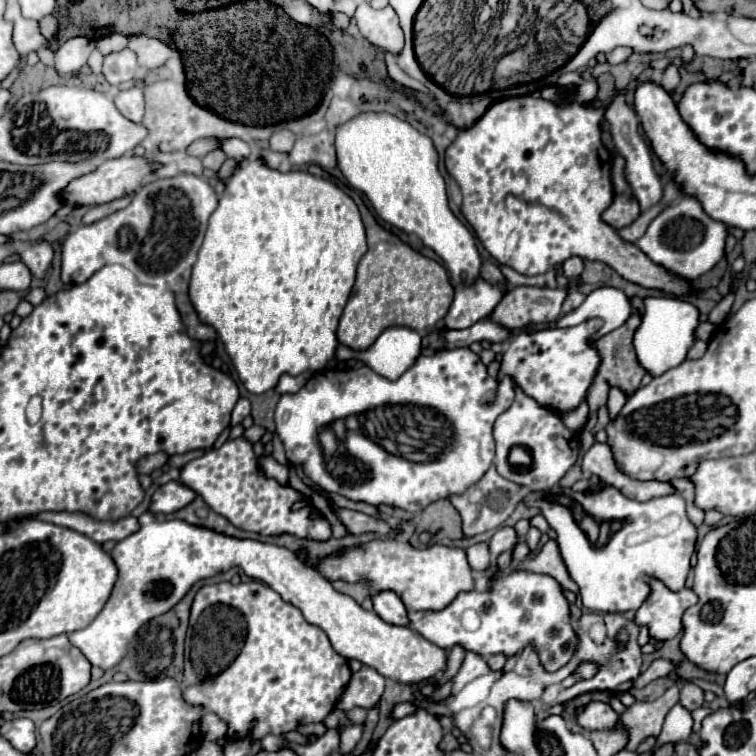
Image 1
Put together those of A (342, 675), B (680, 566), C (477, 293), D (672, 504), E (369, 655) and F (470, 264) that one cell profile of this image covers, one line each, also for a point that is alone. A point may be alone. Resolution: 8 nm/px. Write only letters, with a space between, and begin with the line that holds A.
A
B D
C
E
F

